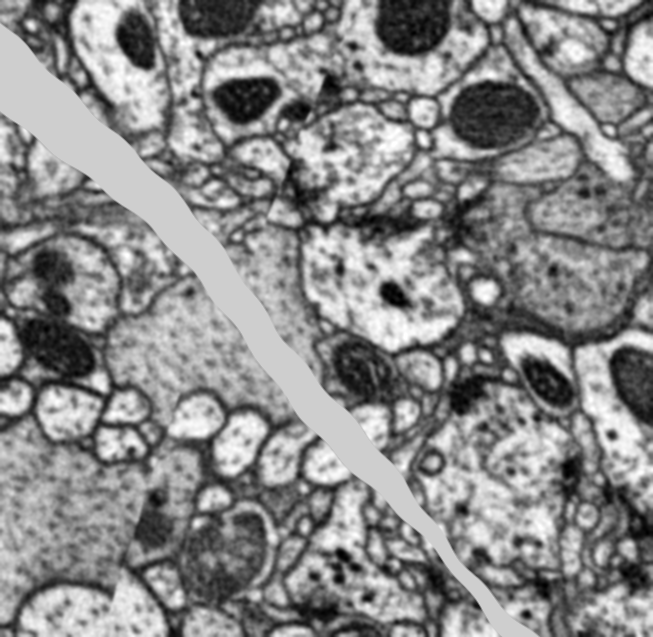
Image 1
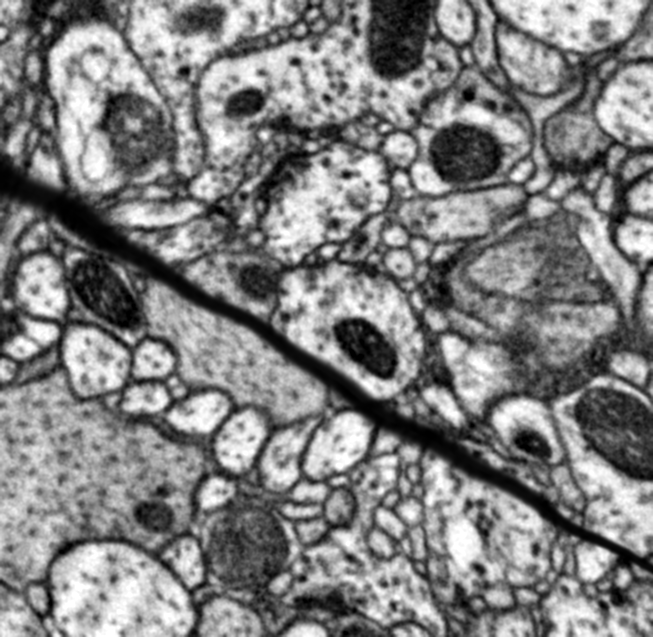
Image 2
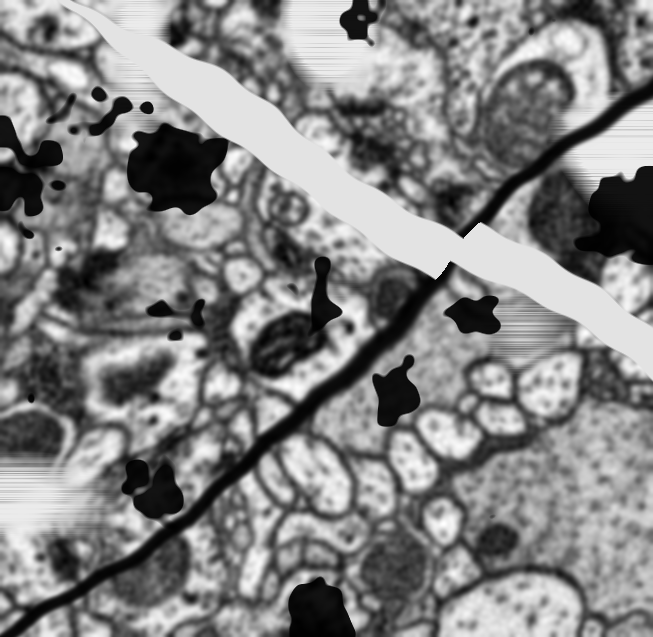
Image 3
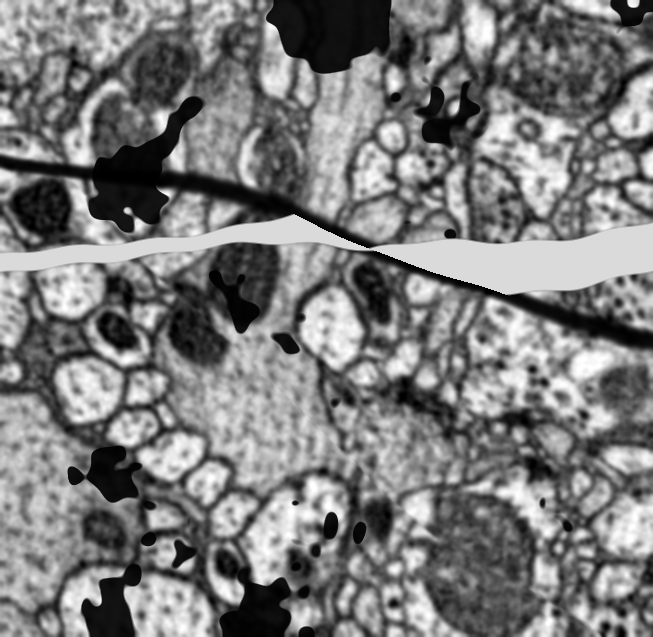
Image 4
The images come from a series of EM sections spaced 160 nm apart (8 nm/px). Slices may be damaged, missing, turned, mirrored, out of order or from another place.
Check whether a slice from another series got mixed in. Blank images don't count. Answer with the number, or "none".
none

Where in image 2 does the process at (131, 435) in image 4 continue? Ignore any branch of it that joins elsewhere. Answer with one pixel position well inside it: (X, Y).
(151, 398)

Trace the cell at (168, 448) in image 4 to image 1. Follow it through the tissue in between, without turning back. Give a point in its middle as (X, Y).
(200, 416)

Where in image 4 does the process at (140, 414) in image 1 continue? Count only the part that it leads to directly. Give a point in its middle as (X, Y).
(144, 387)

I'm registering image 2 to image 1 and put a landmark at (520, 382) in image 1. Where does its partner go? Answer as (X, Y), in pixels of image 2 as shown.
(489, 432)

